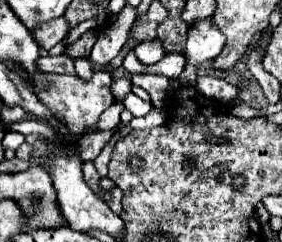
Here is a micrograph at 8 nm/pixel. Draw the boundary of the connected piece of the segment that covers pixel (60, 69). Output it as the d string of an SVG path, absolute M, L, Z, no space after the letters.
M59 54L59 56L45 56L41 60L37 60L37 66L43 68L43 72L49 74L75 74L75 66L73 60L67 54Z

